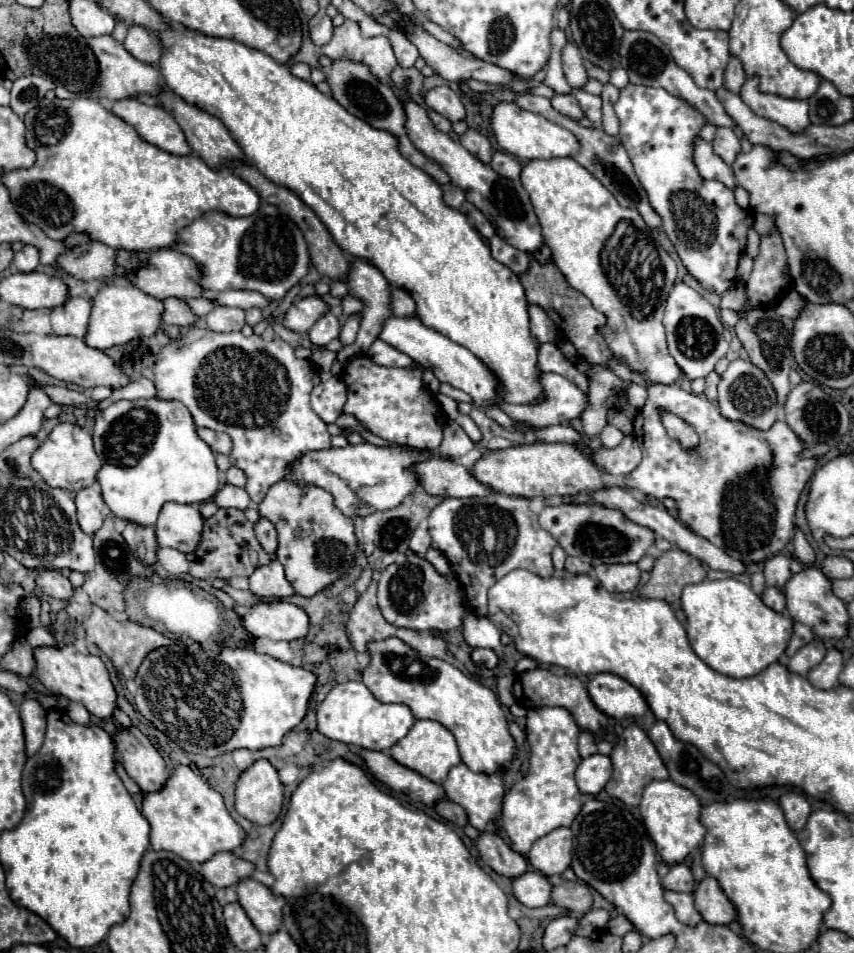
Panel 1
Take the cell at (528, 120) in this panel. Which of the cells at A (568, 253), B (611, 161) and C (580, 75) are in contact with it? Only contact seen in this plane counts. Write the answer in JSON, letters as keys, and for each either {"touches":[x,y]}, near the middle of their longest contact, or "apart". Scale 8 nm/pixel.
{"A":{"touches":[547,158]},"B":{"touches":[551,122]},"C":"apart"}

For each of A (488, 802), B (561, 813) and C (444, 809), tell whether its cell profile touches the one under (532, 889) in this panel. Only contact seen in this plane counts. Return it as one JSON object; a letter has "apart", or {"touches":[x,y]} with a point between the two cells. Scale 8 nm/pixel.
{"A":"apart","B":"apart","C":"apart"}

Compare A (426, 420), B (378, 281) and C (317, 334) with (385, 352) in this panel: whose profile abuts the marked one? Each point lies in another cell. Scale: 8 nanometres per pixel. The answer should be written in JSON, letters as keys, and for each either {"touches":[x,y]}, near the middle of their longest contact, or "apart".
{"A":{"touches":[385,366]},"B":{"touches":[371,344]},"C":"apart"}

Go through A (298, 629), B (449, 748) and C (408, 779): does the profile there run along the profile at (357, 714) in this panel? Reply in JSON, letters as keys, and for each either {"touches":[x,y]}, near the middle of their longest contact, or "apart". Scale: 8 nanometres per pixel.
{"A":"apart","B":{"touches":[403,737]},"C":{"touches":[374,750]}}

